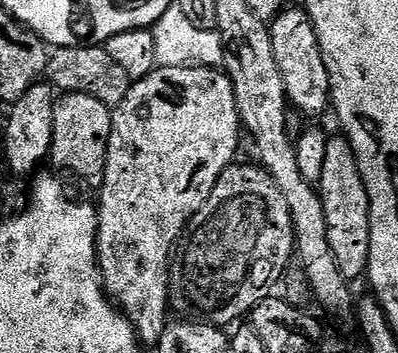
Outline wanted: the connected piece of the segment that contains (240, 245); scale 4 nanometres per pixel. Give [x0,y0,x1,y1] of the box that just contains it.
[171,161,295,328]

